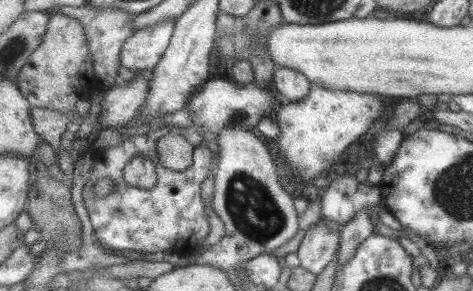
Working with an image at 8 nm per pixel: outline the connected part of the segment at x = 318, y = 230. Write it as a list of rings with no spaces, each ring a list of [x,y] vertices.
[[[324,220],[317,221],[304,234],[297,249],[299,266],[317,275],[332,260],[339,244],[339,232],[331,232]]]

